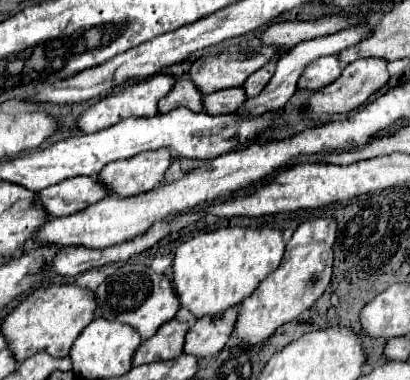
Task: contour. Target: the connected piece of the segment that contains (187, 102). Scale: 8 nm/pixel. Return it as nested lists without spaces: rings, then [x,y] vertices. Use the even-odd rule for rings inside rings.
[[[188,78],[176,80],[172,90],[158,102],[160,114],[166,114],[168,110],[174,110],[174,108],[188,108],[192,112],[202,110],[202,94],[200,94],[200,90],[196,90],[192,80],[188,80]]]

